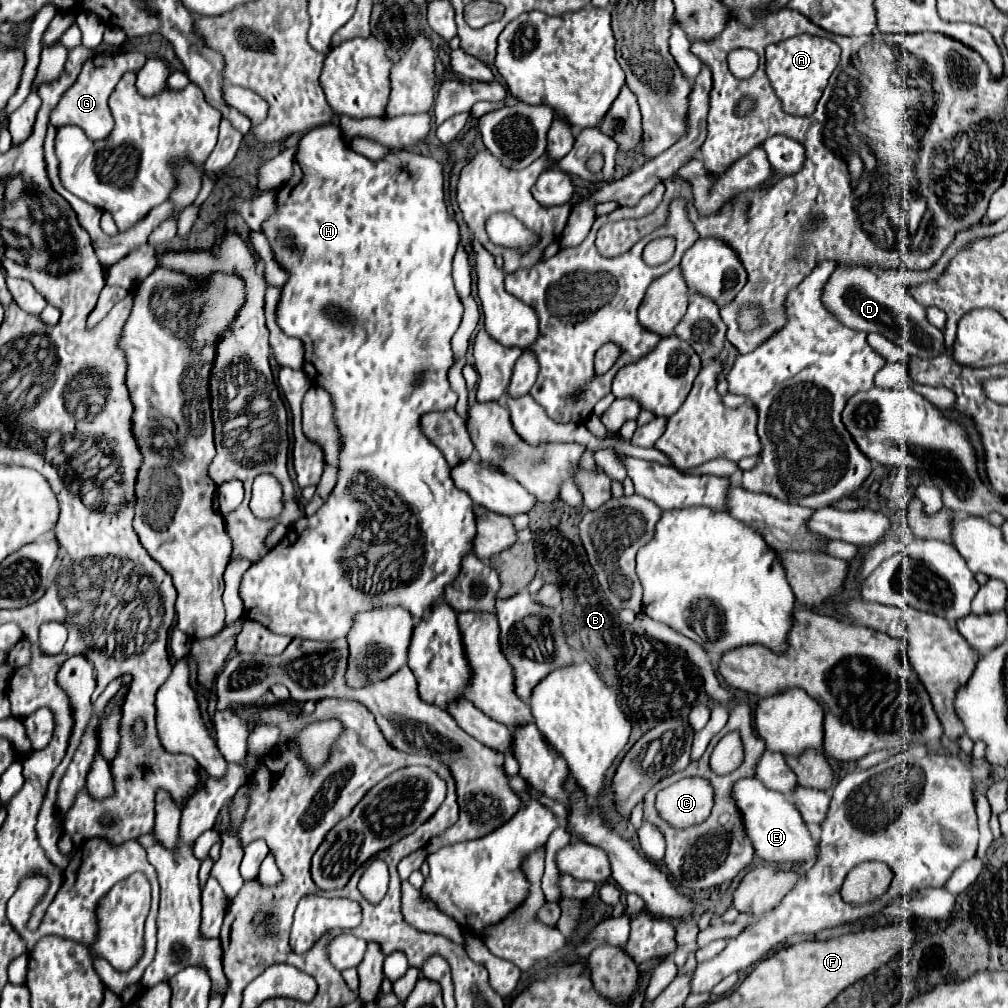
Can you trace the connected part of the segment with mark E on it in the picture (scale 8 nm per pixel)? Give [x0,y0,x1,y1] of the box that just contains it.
[733,778,819,868]

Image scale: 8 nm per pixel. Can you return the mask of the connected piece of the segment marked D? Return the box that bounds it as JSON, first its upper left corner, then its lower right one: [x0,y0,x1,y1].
[823,266,943,358]

